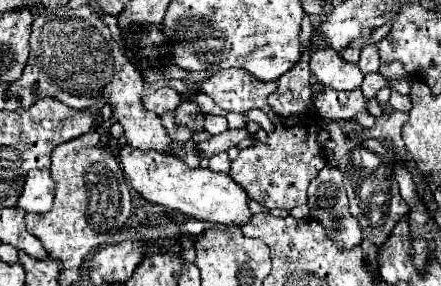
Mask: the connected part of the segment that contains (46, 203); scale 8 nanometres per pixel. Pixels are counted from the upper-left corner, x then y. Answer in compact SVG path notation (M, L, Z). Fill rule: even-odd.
M32 171L26 177L24 191L16 203L18 209L24 209L26 213L46 213L52 209L54 201L54 181L48 171Z

